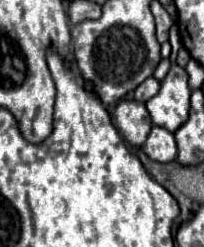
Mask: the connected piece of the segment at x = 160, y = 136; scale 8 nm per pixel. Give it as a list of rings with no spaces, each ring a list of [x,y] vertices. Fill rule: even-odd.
[[[155,125],[143,145],[143,151],[153,161],[159,161],[159,163],[173,161],[177,157],[177,143],[173,133]]]

